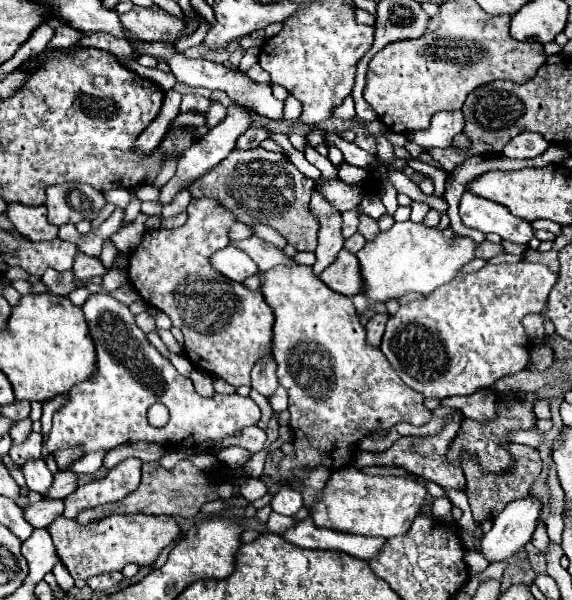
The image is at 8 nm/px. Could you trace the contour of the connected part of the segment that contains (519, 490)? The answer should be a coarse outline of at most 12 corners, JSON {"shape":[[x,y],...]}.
{"shape":[[510,444],[508,472],[484,472],[462,452],[476,522],[526,498],[540,476],[536,448]]}

